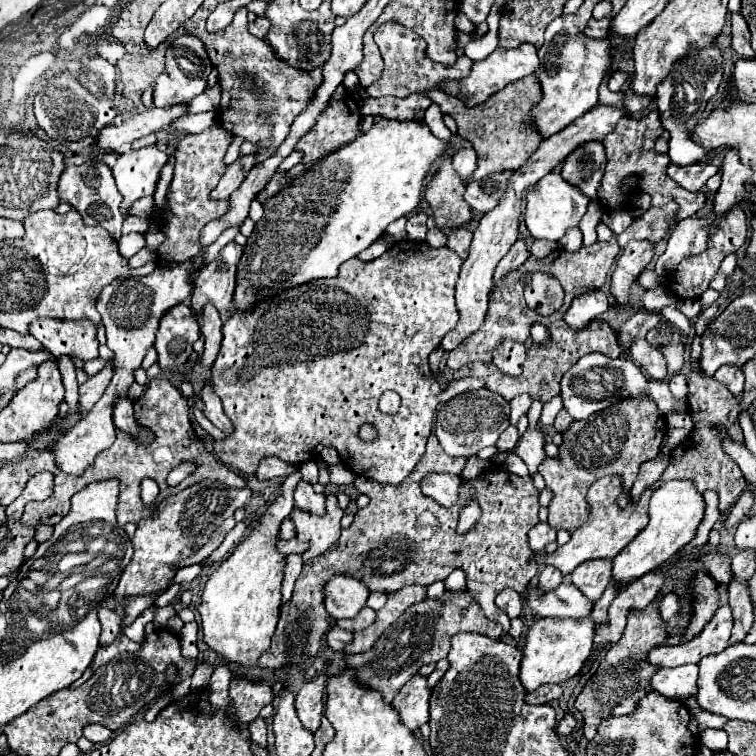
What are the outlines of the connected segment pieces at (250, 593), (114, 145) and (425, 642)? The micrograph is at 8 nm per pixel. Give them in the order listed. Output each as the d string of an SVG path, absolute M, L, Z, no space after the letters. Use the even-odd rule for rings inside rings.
M291 473L283 487L281 495L263 515L261 525L221 563L221 567L209 577L203 589L199 615L205 643L221 655L225 661L233 661L243 667L257 667L259 657L269 649L271 637L279 621L281 605L281 581L285 557L275 549L279 541L279 525L291 515L293 493L301 481L301 473Z
M173 105L169 109L145 109L131 119L123 119L117 125L109 125L99 135L99 147L119 151L123 145L131 145L135 139L141 139L149 133L155 133L163 127L169 127L175 119L189 113L189 105Z
M445 591L441 599L425 599L409 607L385 633L375 641L375 645L359 655L347 655L345 663L347 669L355 671L355 681L363 687L379 691L385 703L391 705L395 695L401 687L413 677L423 665L437 663L439 659L447 657L451 637L457 633L479 633L489 635L491 639L499 639L503 629L501 625L489 621L477 601L473 601L467 593L453 595Z

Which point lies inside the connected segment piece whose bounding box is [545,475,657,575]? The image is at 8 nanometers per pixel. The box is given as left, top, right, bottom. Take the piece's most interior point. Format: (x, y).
(608, 529)

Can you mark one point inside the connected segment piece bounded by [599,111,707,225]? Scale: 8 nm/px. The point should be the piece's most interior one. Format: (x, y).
(626, 148)

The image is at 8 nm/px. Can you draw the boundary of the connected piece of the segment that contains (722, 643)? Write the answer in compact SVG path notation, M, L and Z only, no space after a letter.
M721 605L705 629L691 641L681 645L657 647L647 655L651 665L659 667L679 667L687 663L699 663L703 657L721 653L729 645L733 627L733 617L729 605Z

